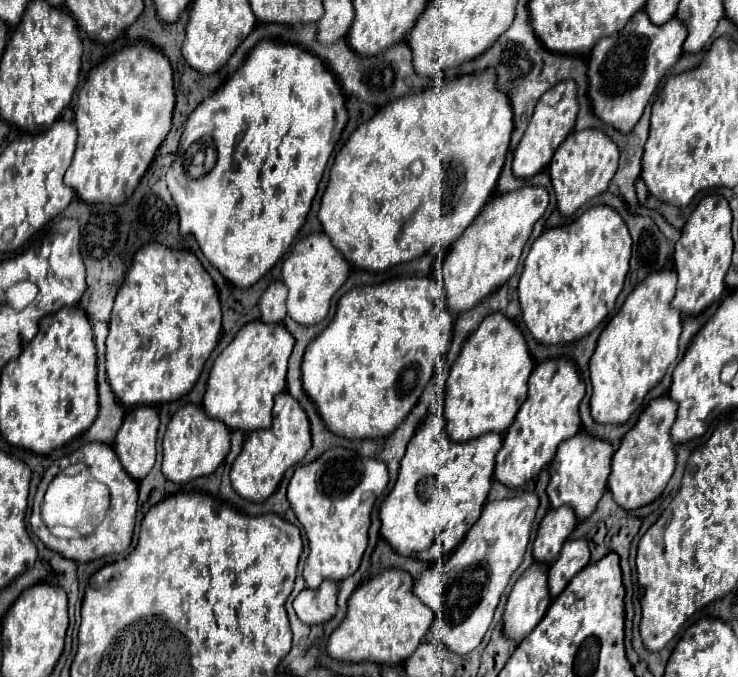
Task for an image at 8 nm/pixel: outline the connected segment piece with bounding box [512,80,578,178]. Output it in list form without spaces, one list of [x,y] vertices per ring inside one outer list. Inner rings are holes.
[[[562,80],[558,82],[554,88],[550,88],[542,98],[540,102],[536,104],[536,110],[534,110],[534,116],[532,116],[532,122],[528,124],[526,128],[526,134],[524,138],[520,140],[516,152],[514,152],[514,162],[512,162],[512,172],[518,176],[518,178],[532,178],[534,174],[542,172],[556,148],[564,142],[564,138],[574,130],[574,124],[576,124],[576,116],[578,116],[578,98],[576,98],[576,82],[574,80]]]

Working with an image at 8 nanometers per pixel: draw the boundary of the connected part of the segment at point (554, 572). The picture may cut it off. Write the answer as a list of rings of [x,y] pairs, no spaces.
[[[586,538],[564,542],[558,560],[548,570],[550,594],[556,598],[572,582],[572,578],[588,564],[588,560],[590,560],[590,550]]]

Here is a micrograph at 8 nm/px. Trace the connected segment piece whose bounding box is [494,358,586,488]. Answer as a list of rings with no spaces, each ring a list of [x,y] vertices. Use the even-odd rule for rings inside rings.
[[[550,358],[532,370],[528,382],[528,400],[516,414],[514,424],[508,428],[504,444],[496,454],[496,478],[508,486],[518,488],[534,478],[556,454],[556,446],[580,432],[578,406],[584,398],[586,386],[582,384],[576,364],[570,358]]]

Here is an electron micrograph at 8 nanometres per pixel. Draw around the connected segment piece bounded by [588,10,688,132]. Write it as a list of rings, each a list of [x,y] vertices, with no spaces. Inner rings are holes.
[[[638,10],[634,18],[630,18],[624,26],[622,36],[612,34],[608,38],[602,38],[592,50],[588,62],[588,92],[592,98],[594,114],[620,132],[632,130],[664,72],[672,68],[680,58],[686,34],[688,28],[680,18],[672,18],[666,24],[656,26],[650,22],[644,10]]]

